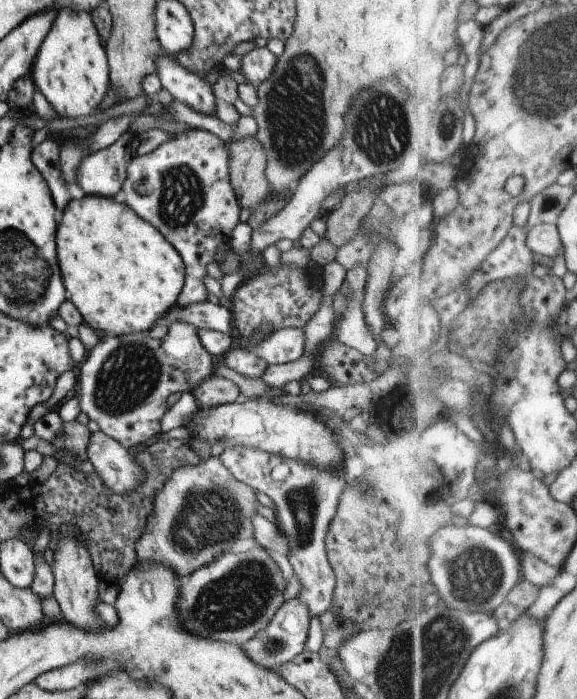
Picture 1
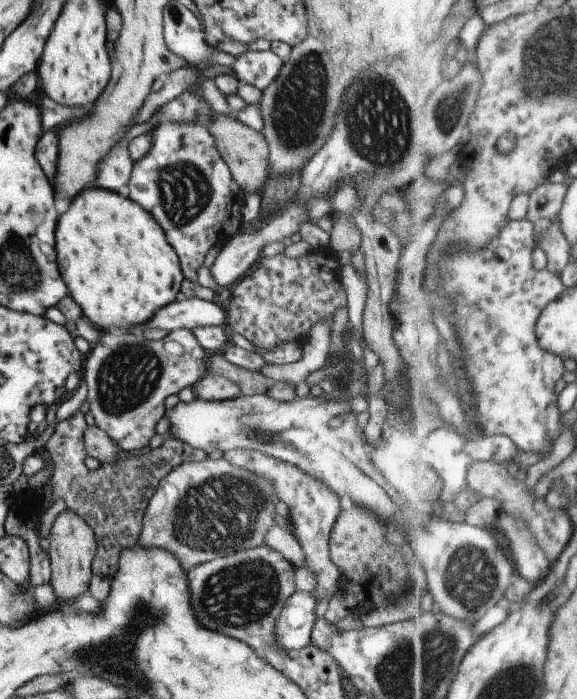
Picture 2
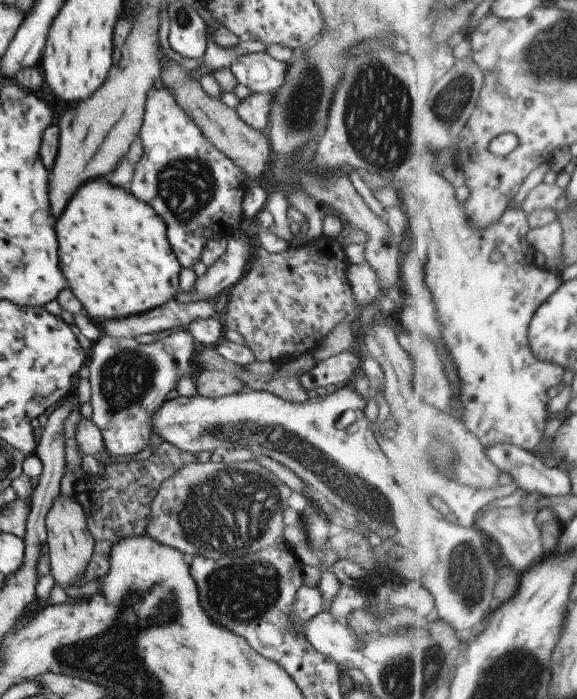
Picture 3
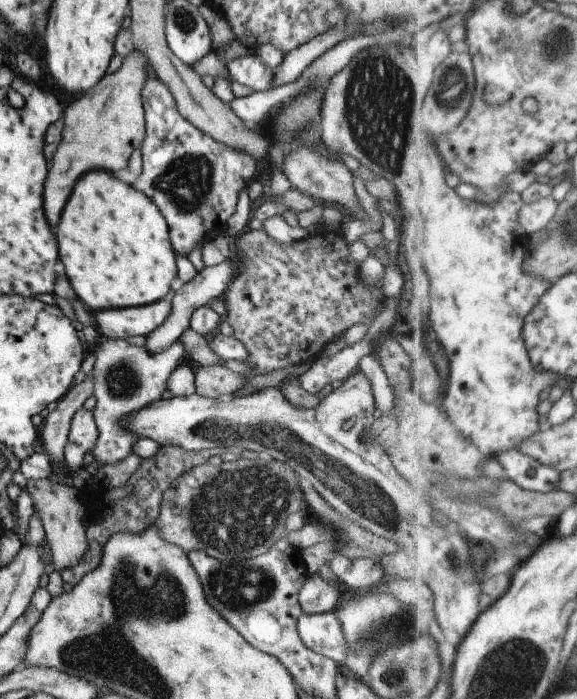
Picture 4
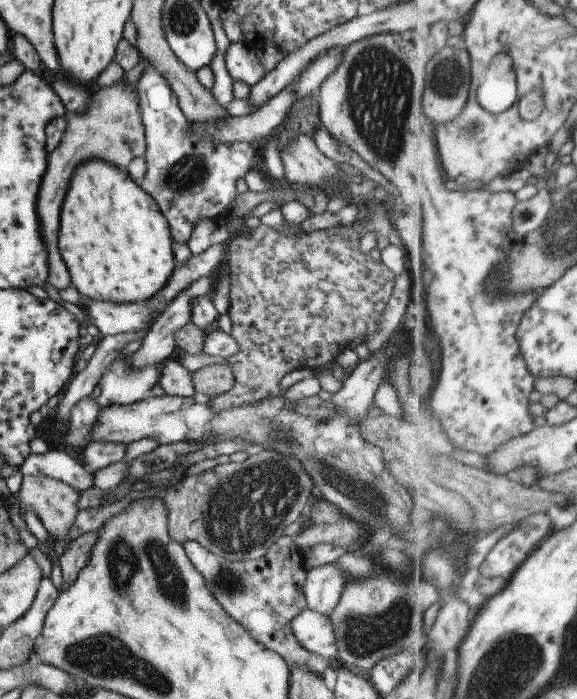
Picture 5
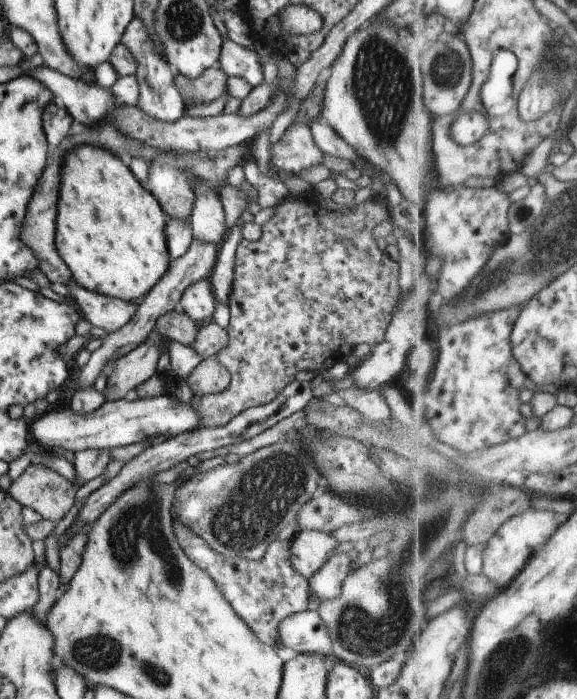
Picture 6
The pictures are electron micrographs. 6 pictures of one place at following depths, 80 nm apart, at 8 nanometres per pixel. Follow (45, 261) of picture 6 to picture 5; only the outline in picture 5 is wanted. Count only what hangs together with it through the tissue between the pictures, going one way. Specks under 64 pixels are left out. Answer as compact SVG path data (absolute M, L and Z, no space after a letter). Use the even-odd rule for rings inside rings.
M122 80L108 87L100 87L97 92L92 94L87 112L69 118L69 124L67 124L67 130L63 132L61 142L47 156L49 170L45 170L36 196L36 217L40 227L40 237L47 251L46 282L49 282L51 286L58 290L71 286L69 273L66 266L63 266L63 262L59 258L60 252L55 246L57 226L59 226L57 216L59 216L61 200L63 200L65 188L67 188L65 180L69 180L71 170L87 158L103 158L119 168L125 168L131 158L144 155L145 145L144 126L136 103L135 85L127 87ZM109 130L113 130L113 132L109 134Z

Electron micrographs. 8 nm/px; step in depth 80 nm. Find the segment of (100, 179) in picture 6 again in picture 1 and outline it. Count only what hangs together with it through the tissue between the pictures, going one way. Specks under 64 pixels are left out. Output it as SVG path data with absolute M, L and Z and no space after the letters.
M83 196L81 200L71 200L63 214L61 214L61 224L57 226L57 266L66 290L67 298L73 303L73 306L82 316L82 323L90 326L100 336L105 335L128 335L135 333L147 332L154 324L159 321L164 314L176 304L176 298L181 292L184 283L184 266L182 258L173 249L171 244L165 241L165 238L145 222L141 218L137 218L137 214L131 214L131 210L111 198L103 198L103 196Z

